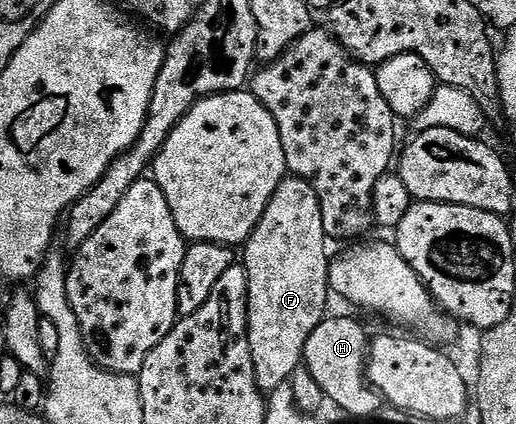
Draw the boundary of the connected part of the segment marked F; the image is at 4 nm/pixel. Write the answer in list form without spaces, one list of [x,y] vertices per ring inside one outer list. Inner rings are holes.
[[[288,175],[269,198],[261,222],[241,248],[241,263],[247,272],[249,350],[257,386],[265,394],[288,383],[298,368],[300,371],[305,342],[328,315],[331,270],[327,247],[317,190],[299,176]]]

